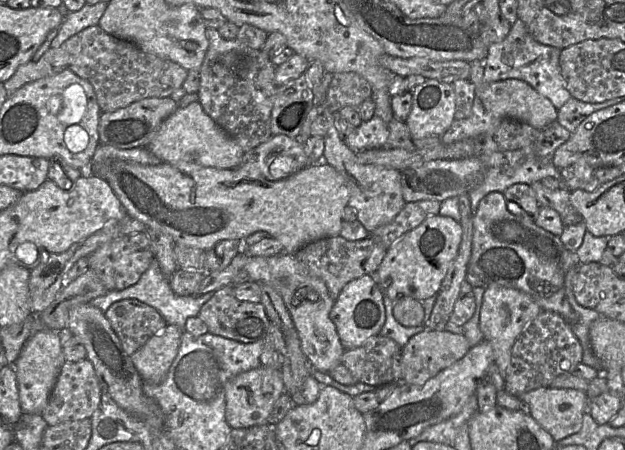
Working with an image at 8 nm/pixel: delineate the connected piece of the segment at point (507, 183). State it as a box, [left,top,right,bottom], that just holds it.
[468,121,570,214]

